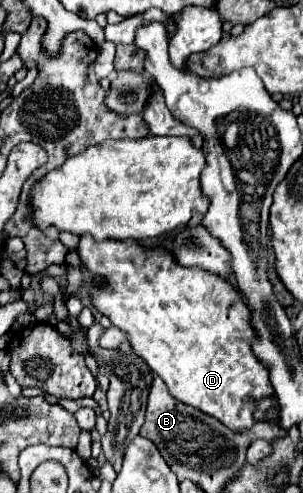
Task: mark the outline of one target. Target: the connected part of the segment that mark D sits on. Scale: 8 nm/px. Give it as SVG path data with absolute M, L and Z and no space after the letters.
M82 235L82 237L80 237L80 245L78 245L78 255L80 255L82 263L92 271L94 277L102 277L102 279L106 281L106 287L102 287L102 289L90 289L90 295L92 295L92 299L94 299L96 309L98 309L102 315L110 317L110 321L112 321L118 329L122 329L124 333L128 333L128 339L130 339L132 349L148 363L148 367L150 367L154 373L158 373L158 375L162 377L162 381L166 383L168 391L170 391L178 401L182 401L182 403L186 403L186 405L192 405L192 407L200 409L202 413L210 415L210 417L216 417L222 425L226 425L226 427L232 429L232 431L244 431L244 429L250 429L254 423L258 423L258 419L254 417L254 413L256 413L256 403L258 403L260 399L266 399L266 397L274 399L274 389L272 389L272 385L270 385L270 381L268 381L268 371L270 371L270 369L268 369L268 367L254 355L254 351L252 351L252 343L256 341L258 335L256 335L256 329L254 329L252 323L250 323L250 309L242 303L242 299L240 299L236 287L234 287L230 281L222 281L220 277L214 277L212 273L206 273L206 271L202 271L202 269L194 269L194 267L186 269L186 267L180 267L180 265L174 263L174 259L170 257L170 253L168 253L166 249L162 249L162 247L142 247L142 245L136 243L136 241L104 239L104 241L98 243L98 241L94 241L90 235Z

